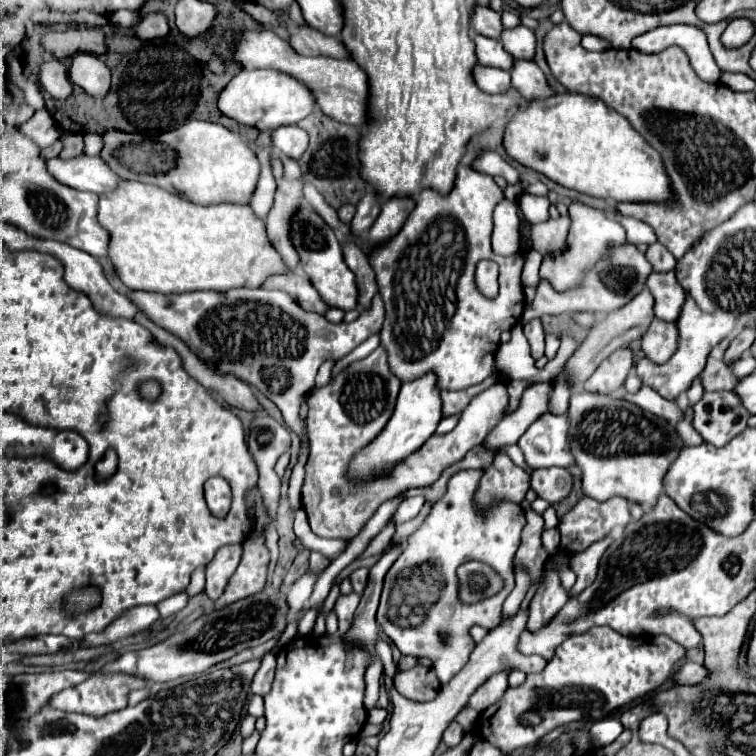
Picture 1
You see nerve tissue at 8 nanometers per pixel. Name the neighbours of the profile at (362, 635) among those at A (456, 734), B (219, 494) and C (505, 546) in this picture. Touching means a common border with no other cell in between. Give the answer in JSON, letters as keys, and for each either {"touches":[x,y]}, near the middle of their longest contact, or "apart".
{"A":"apart","B":"apart","C":{"touches":[382,590]}}

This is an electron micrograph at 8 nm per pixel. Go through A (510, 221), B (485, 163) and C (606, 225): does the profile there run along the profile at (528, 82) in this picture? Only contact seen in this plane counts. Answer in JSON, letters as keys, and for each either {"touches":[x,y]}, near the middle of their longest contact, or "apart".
{"A":"apart","B":"apart","C":"apart"}

